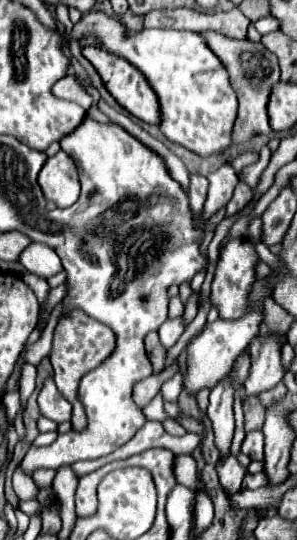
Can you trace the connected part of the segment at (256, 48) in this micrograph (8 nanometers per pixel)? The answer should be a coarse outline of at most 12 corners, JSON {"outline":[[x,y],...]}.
{"outline":[[200,33],[238,95],[234,141],[270,133],[274,53],[250,39]]}

